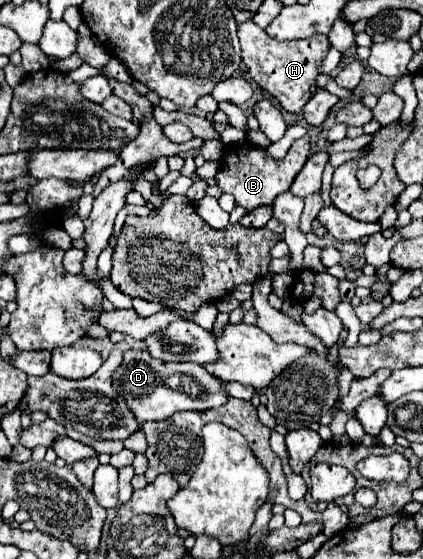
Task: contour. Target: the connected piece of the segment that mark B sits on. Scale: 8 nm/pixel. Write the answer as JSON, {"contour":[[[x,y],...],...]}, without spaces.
{"contour":[[[308,136],[296,140],[290,146],[288,154],[280,160],[268,158],[262,148],[256,148],[250,144],[236,144],[224,152],[222,168],[216,174],[216,182],[222,192],[228,192],[236,198],[238,206],[244,206],[246,210],[254,210],[258,206],[272,204],[278,194],[290,190],[296,174],[302,170],[308,156],[310,156],[310,138]]]}

